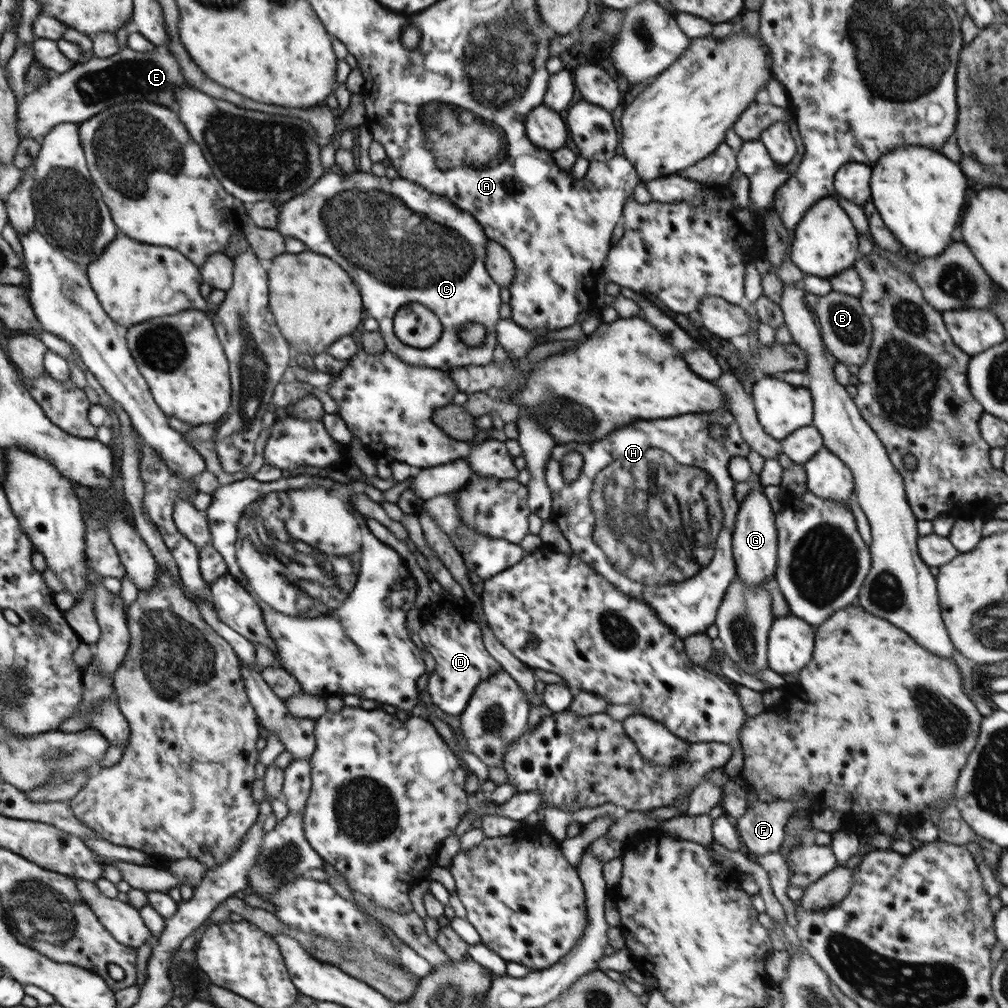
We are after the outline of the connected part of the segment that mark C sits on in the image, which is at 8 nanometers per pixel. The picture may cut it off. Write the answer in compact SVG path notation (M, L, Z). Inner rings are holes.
M332 169L330 172L324 173L320 179L317 180L308 190L304 192L302 196L296 196L291 200L286 201L280 205L281 211L279 214L279 223L276 230L282 234L283 237L292 236L292 238L299 238L305 245L308 251L316 252L324 256L330 257L334 262L337 262L354 281L354 284L358 287L362 302L363 309L368 312L368 316L374 318L379 324L380 334L384 337L385 348L390 352L393 352L400 360L403 360L406 364L412 366L424 366L428 368L438 368L443 371L454 370L455 368L479 366L490 364L492 360L492 352L498 344L496 325L500 320L500 288L492 280L489 272L485 267L485 258L487 255L487 244L489 238L486 236L482 225L468 212L460 210L455 204L452 204L446 197L432 194L425 190L423 186L410 182L400 176L398 178L390 178L387 175L377 176L372 172L362 172L357 170L354 174L342 174L337 169ZM410 302L419 302L429 308L440 319L443 331L441 337L436 344L433 344L430 348L412 348L412 346L405 345L393 331L393 320L395 313L400 310L400 307ZM465 322L477 322L483 324L487 329L487 335L484 343L477 347L470 347L460 340L457 330Z

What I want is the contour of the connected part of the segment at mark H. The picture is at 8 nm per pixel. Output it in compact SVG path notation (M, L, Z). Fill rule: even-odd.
M689 413L670 419L656 419L634 422L614 430L608 434L606 438L594 442L594 444L578 444L570 442L556 446L551 452L550 459L546 463L544 469L544 480L548 483L553 496L552 516L549 520L554 521L559 527L562 536L568 540L572 552L584 563L589 564L598 574L601 574L610 584L613 584L620 592L627 594L628 597L636 598L636 600L645 602L654 609L658 618L666 624L676 636L684 640L687 636L695 634L702 634L707 631L709 626L715 624L715 618L720 608L722 599L725 598L726 591L729 590L730 583L735 579L736 563L733 555L733 531L735 527L735 520L741 505L741 502L735 497L736 483L728 470L730 460L734 456L746 457L750 448L744 443L741 431L739 430L737 420L729 415L717 415L706 413ZM718 423L722 427L726 427L726 440L724 442L716 442L714 438L710 438L710 425ZM569 452L580 452L582 454L583 468L580 471L580 477L572 482L564 481L562 477L562 462L564 456Z

